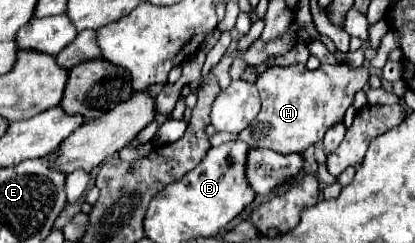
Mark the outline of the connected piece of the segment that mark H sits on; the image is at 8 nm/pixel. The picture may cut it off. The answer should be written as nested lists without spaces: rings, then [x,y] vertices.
[[[296,63],[296,65],[290,65],[290,67],[270,67],[256,81],[256,87],[258,87],[260,97],[262,97],[262,109],[260,109],[256,121],[252,121],[238,135],[238,139],[248,143],[248,147],[264,147],[264,149],[272,149],[272,151],[284,153],[284,155],[288,155],[288,153],[302,153],[310,145],[320,143],[324,139],[324,133],[336,121],[344,119],[346,109],[352,105],[354,93],[360,91],[366,83],[368,83],[368,69],[366,67],[350,69],[344,63],[320,65],[320,69],[316,69],[316,71],[310,71],[302,63]]]

